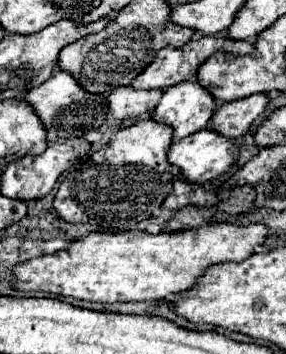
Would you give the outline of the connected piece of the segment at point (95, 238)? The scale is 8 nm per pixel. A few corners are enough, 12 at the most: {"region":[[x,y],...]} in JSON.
{"region":[[262,223],[90,233],[16,265],[16,289],[176,299],[244,261]]}

